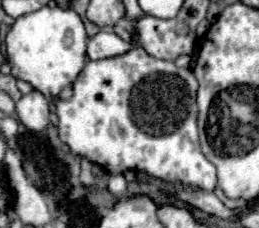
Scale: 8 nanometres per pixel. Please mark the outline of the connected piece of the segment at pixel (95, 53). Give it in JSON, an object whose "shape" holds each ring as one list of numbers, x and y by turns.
{"shape":[[100,31,96,37,92,37,88,41,86,57,90,61,94,61,94,59,106,59,106,57,124,55,130,49,132,49,132,45,126,43,124,39,120,39,114,31]]}

